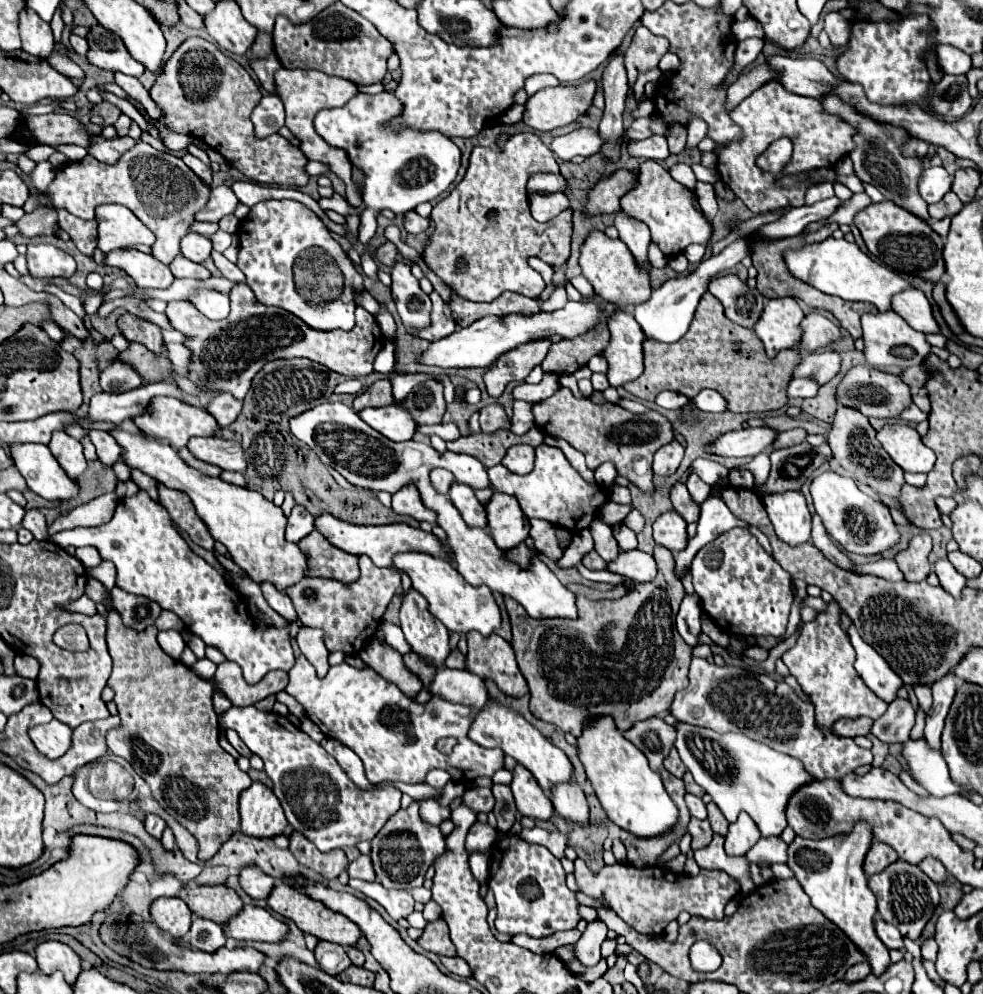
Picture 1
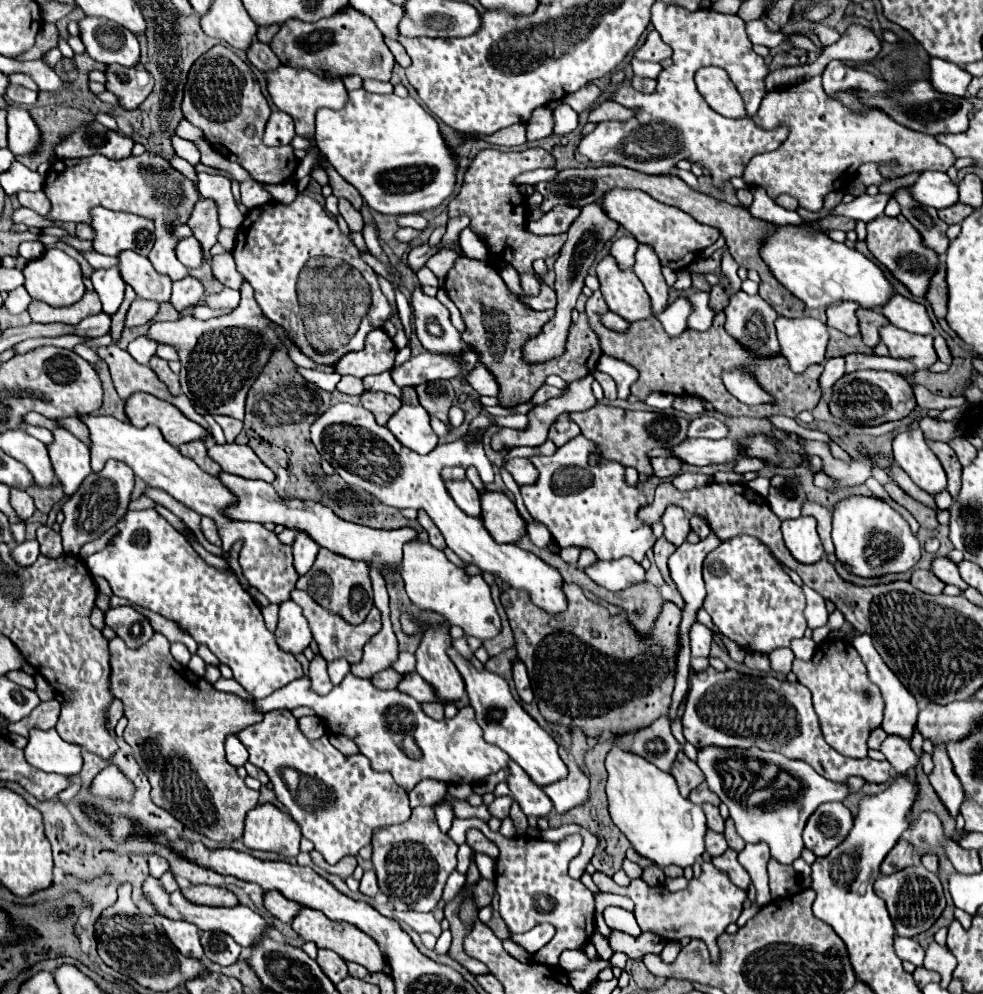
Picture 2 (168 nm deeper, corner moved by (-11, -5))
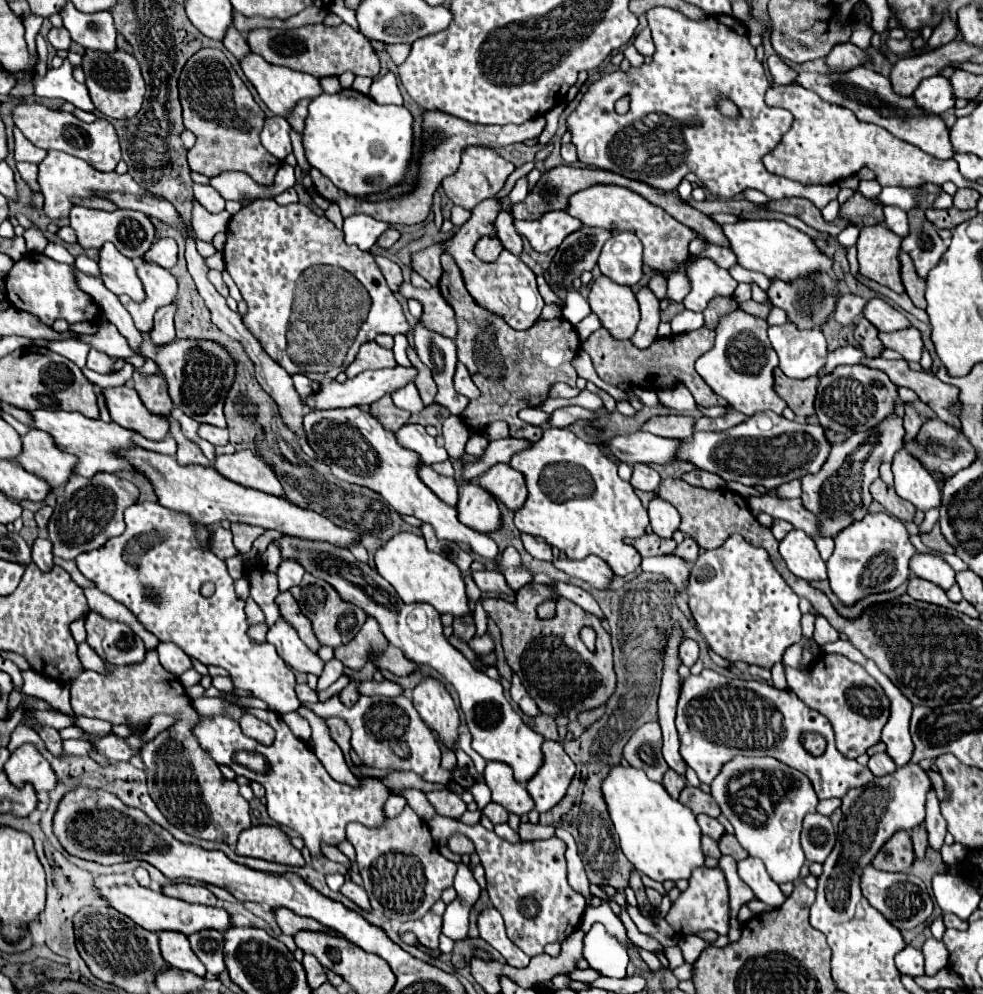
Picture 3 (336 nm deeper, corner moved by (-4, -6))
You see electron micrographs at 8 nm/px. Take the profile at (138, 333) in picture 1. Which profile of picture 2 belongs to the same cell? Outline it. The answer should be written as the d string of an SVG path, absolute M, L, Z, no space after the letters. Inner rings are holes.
M152 356L152 358L150 358L150 362L148 362L148 366L158 374L158 378L168 386L168 390L170 390L172 394L180 394L178 376L170 370L168 360L164 360L164 358L160 358L160 356Z

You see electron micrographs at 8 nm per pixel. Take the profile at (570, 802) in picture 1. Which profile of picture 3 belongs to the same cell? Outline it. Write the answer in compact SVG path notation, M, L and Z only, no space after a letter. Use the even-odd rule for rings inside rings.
M543 741L543 765L535 777L527 781L527 791L533 797L535 809L539 813L549 811L563 799L573 773L575 765L561 743Z

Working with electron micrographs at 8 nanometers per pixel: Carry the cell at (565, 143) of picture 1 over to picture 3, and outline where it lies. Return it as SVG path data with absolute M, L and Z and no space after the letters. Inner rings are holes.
M653 7L647 11L647 21L657 43L653 61L637 69L631 67L627 73L617 69L599 77L587 87L577 109L567 117L567 131L571 133L571 143L577 147L577 157L581 163L613 171L627 179L643 181L661 193L675 191L687 173L695 173L705 183L707 191L721 199L731 199L745 189L757 189L769 199L803 197L817 209L823 209L837 197L837 185L803 185L771 175L763 167L763 155L767 155L789 131L793 115L785 109L765 105L763 97L769 89L769 81L763 65L755 59L755 47L749 43L747 27L739 19L729 15L709 15L703 21L693 21L675 9ZM625 95L629 95L631 107L627 115L617 115L615 103ZM723 97L737 105L737 117L719 113L717 99Z

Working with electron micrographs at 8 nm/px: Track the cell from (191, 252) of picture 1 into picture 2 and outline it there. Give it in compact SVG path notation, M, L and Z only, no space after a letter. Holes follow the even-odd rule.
M194 236L184 238L184 240L178 242L176 256L178 256L178 260L180 260L184 266L188 266L188 268L200 268L202 262L204 262L202 248L200 248L200 244L196 244Z

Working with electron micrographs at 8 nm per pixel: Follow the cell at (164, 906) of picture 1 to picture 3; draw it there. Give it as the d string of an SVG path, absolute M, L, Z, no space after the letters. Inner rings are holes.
M163 931L159 933L159 945L161 945L161 955L171 967L191 971L199 977L205 977L205 967L197 959L197 955L191 951L189 941L183 933L173 933L173 931Z

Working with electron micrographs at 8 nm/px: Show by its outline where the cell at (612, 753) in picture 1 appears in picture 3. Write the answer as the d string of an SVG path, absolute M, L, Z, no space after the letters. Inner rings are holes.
M623 765L613 767L601 789L619 835L621 851L639 873L663 883L689 879L691 871L703 865L701 829L697 827L693 811L679 801L673 801L663 785L651 781L645 771Z

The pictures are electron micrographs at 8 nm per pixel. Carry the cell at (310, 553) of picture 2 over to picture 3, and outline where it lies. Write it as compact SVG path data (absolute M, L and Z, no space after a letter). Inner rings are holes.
M281 561L279 569L277 569L277 577L279 577L279 591L289 591L291 587L299 585L303 579L303 567L295 561Z

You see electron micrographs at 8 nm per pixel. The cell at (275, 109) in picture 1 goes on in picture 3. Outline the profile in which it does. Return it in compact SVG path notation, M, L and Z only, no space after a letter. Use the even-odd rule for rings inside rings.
M269 117L265 119L265 127L261 131L261 143L263 147L277 157L279 161L285 161L285 157L291 153L291 139L289 139L291 125L283 117Z

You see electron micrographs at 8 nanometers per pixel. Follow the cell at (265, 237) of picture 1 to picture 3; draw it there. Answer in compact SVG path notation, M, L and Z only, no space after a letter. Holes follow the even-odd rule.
M257 199L251 205L243 207L229 221L223 257L225 269L229 271L231 279L241 291L241 297L247 303L247 313L241 315L245 327L261 343L263 351L291 375L297 373L297 365L293 365L293 361L289 361L289 355L285 353L285 329L292 312L293 285L297 283L297 277L305 269L309 269L309 265L341 265L341 269L349 269L349 273L353 273L353 277L357 277L357 281L361 281L361 285L365 285L365 289L369 291L369 317L365 325L361 325L357 341L353 341L349 353L345 355L345 369L353 363L359 347L373 341L379 333L391 337L399 333L409 335L411 327L403 315L403 307L387 287L387 281L377 267L375 257L369 251L345 245L343 231L339 231L327 217L315 215L301 203L281 207L273 199Z

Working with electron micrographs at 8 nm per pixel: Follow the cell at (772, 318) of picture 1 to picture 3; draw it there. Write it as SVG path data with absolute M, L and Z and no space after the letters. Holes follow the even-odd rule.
M795 325L769 327L769 339L779 355L779 369L791 379L819 375L827 359L827 343L819 329L799 331Z

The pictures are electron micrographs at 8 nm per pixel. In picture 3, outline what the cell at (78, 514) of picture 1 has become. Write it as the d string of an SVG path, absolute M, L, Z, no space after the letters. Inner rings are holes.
M31 429L21 437L23 449L15 457L17 463L25 467L25 471L35 473L45 479L51 487L61 487L73 475L73 465L77 463L75 455L69 455L55 447L53 437L39 429Z

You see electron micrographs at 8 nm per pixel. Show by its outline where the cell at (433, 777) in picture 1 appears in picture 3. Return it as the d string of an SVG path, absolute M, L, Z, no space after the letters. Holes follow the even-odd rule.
M389 797L387 801L385 801L385 817L397 817L399 813L401 813L401 809L405 807L405 799L403 797Z

